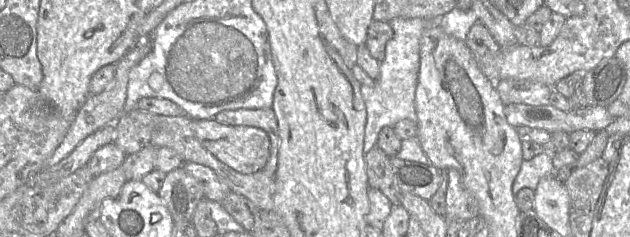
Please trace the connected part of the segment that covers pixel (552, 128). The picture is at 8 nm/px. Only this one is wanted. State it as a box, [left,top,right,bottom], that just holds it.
[504,104,614,133]

